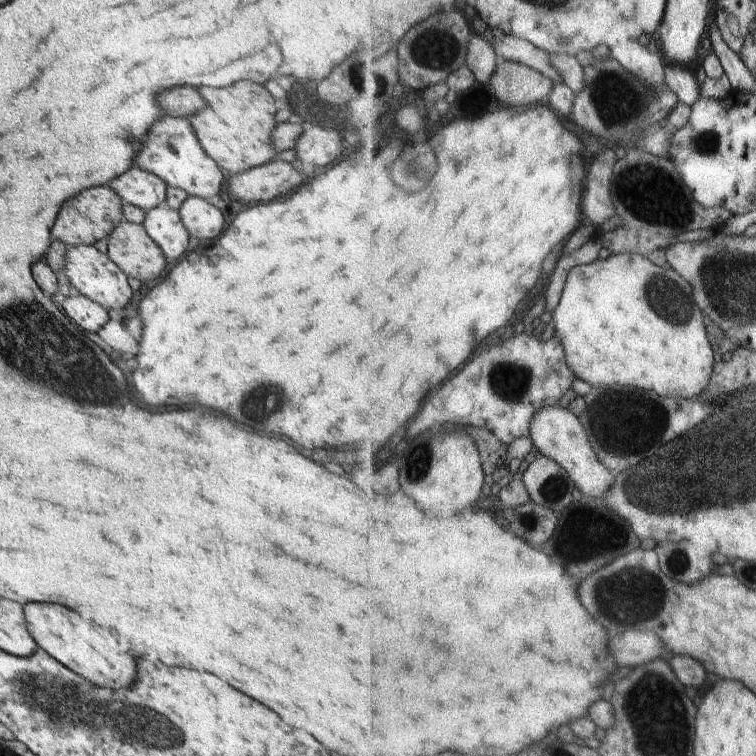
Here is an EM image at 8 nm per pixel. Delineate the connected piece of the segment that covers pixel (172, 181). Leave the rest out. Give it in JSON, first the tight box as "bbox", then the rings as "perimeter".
{"bbox":[133,115,224,199],"perimeter":[[[162,115],[150,127],[150,130],[146,132],[144,143],[141,144],[141,150],[137,152],[133,164],[137,165],[137,167],[141,168],[143,171],[157,176],[168,186],[181,188],[188,196],[200,197],[203,199],[212,198],[212,196],[219,194],[220,186],[222,186],[222,182],[224,182],[224,176],[218,169],[219,165],[203,151],[189,120],[187,118],[175,117],[172,115]]]}

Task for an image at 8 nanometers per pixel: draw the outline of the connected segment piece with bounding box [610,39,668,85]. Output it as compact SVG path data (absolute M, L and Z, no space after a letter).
M626 39L610 48L612 54L633 70L652 81L655 85L665 85L667 82L668 60L664 52L652 52L639 39Z

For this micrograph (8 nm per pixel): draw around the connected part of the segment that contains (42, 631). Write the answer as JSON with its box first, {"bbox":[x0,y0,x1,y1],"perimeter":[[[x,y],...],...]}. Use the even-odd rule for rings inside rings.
{"bbox":[23,602,136,688],"perimeter":[[[29,602],[23,605],[25,623],[30,636],[43,651],[58,660],[82,678],[98,687],[126,688],[132,684],[136,674],[134,658],[126,652],[108,650],[104,638],[94,630],[92,624],[84,622],[74,610],[60,604]],[[62,612],[62,614],[60,614]]]}

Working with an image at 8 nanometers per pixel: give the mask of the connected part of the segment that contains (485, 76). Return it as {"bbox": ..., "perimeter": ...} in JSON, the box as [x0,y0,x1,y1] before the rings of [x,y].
{"bbox":[467,32,503,83],"perimeter":[[[474,32],[468,55],[467,64],[477,74],[478,80],[490,83],[503,59],[494,44],[488,42],[484,35]]]}

